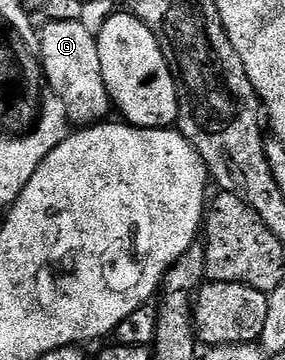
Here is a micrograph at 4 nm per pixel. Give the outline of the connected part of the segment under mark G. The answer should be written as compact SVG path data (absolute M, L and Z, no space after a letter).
M51 20L45 26L47 28L43 27L40 32L40 63L49 91L66 104L71 125L93 126L105 121L112 105L100 70L95 33L89 32L81 20Z

